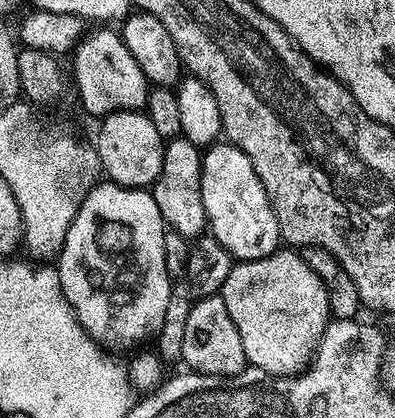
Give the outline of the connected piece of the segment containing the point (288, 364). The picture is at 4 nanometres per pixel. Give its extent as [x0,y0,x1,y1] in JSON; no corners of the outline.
[219,248,330,378]

